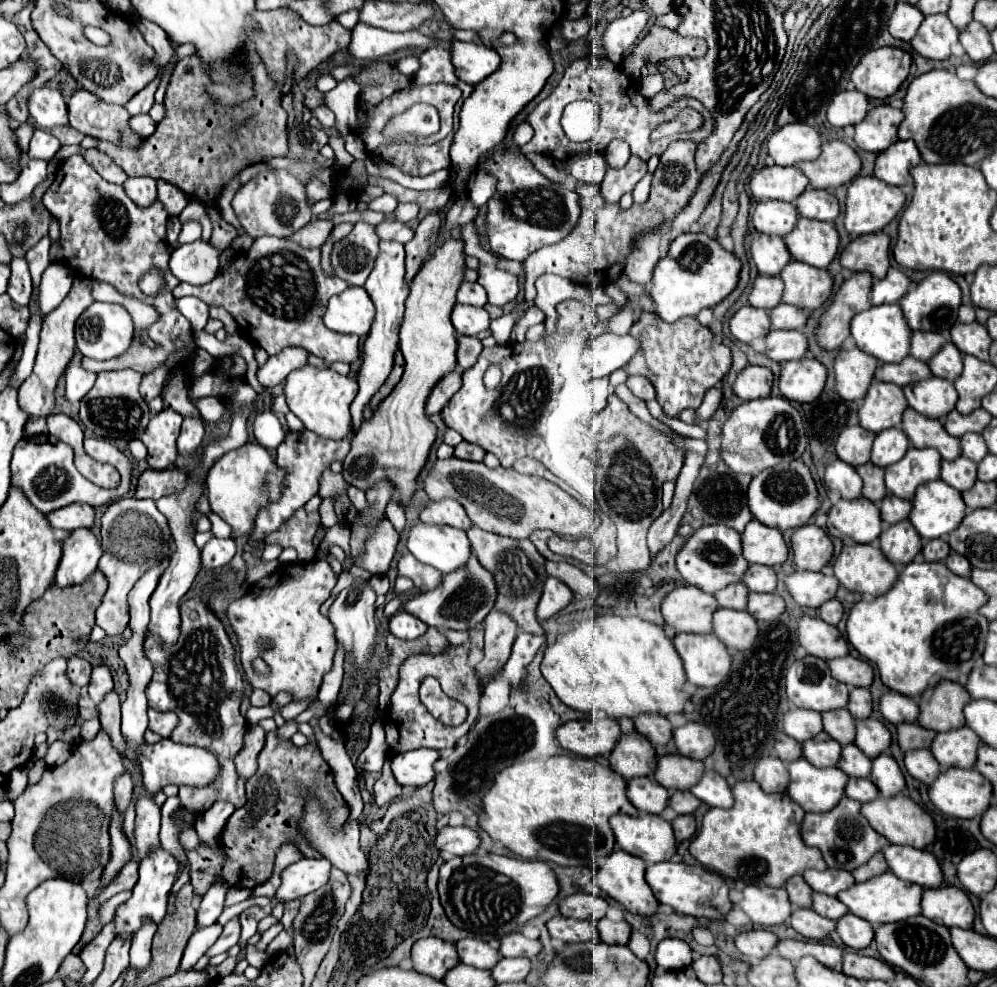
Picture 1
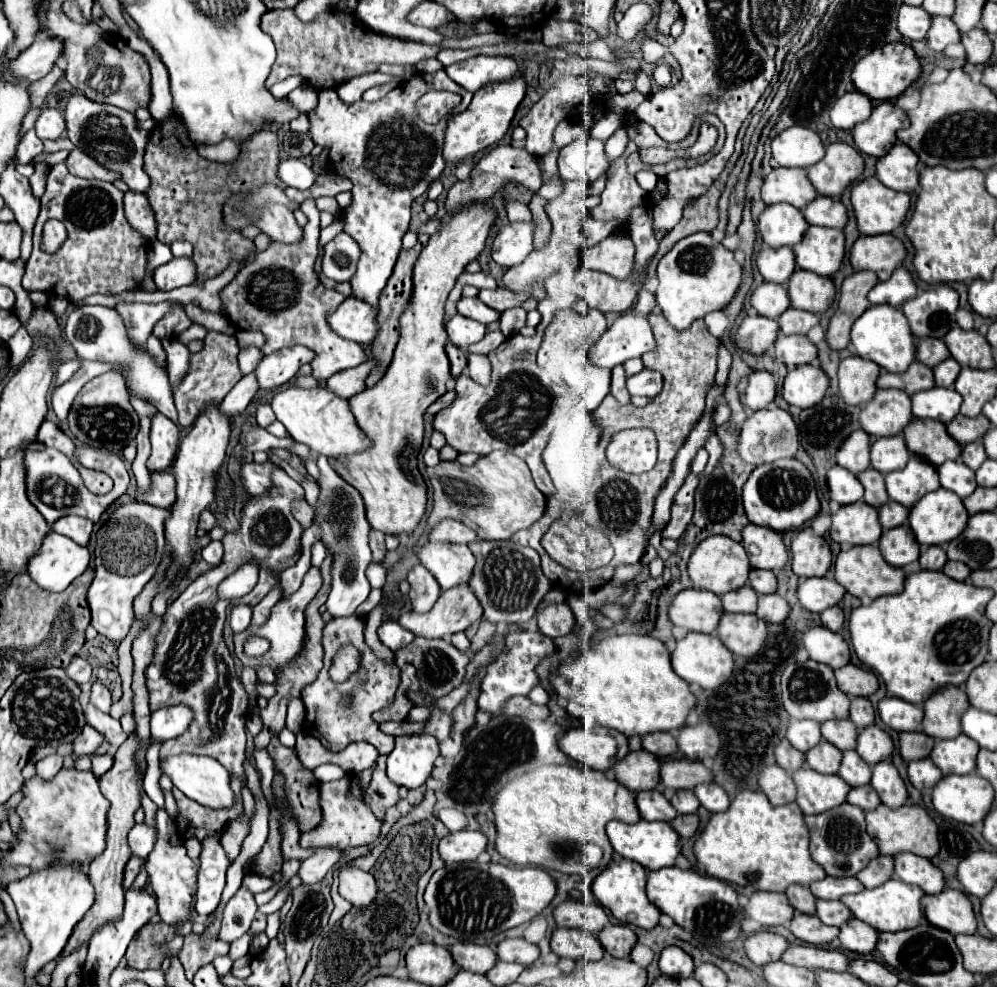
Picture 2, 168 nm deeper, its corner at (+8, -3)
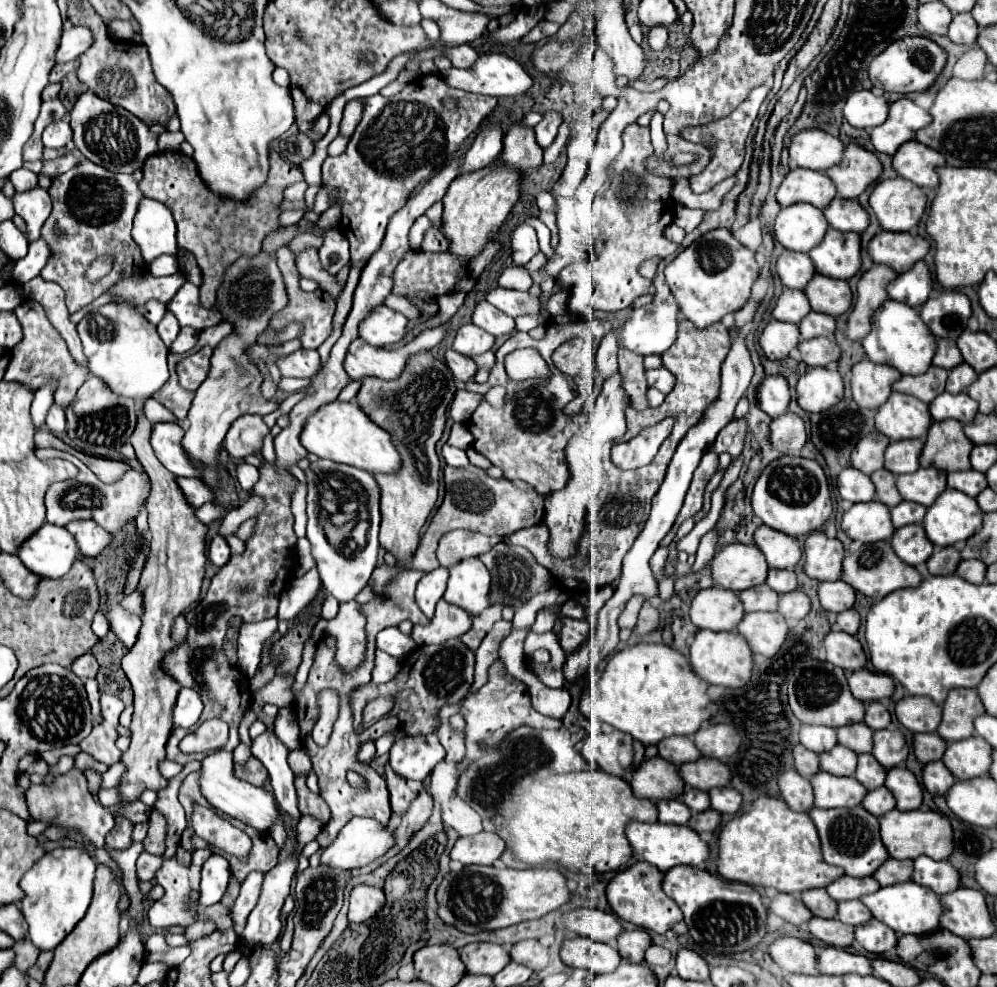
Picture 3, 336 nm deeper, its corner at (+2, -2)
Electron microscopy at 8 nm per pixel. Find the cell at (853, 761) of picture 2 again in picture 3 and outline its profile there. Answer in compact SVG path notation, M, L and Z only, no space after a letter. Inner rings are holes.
M860 754L858 756L858 766L854 778L866 788L866 790L876 790L884 786L886 780L886 770L878 766L878 760L872 758L872 754Z

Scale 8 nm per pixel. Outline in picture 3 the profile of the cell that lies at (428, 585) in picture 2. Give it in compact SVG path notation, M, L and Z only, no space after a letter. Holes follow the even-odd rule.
M440 566L440 568L424 574L422 580L418 582L416 602L418 602L420 610L426 614L426 618L434 618L436 604L446 590L446 580L448 580L448 570Z

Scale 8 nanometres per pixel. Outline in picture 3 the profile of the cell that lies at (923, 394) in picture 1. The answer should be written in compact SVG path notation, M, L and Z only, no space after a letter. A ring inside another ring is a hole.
M944 392L934 402L930 402L930 414L934 420L958 420L958 422L970 422L978 412L978 402L974 402L966 392L950 394Z

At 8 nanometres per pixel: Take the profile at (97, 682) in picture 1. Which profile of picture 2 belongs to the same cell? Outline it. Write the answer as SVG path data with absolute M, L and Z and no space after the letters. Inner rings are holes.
M96 681L94 685L92 685L92 695L90 695L90 701L100 709L100 711L110 711L110 707L112 707L112 699L110 699L110 691L100 683L100 681Z

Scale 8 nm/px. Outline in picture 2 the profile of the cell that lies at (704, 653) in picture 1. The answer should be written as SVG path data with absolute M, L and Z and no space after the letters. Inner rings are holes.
M688 633L684 639L678 641L672 653L672 667L674 671L688 683L696 683L704 689L716 689L728 681L734 671L734 657L732 651L716 637L706 633Z

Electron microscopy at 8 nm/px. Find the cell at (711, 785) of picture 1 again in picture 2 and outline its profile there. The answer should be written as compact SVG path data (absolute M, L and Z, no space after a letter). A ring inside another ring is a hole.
M716 783L710 785L698 785L694 787L696 797L700 799L702 807L706 807L710 813L720 813L730 807L730 799L722 787L716 787Z

